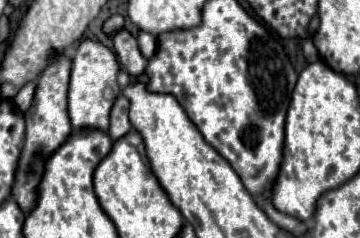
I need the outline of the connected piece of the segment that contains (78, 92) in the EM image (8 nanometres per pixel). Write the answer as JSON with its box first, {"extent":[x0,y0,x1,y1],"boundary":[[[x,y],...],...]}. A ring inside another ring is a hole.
{"extent":[68,40,120,130],"boundary":[[[82,40],[76,48],[72,58],[72,76],[70,76],[70,90],[68,90],[68,114],[72,120],[74,130],[80,128],[98,128],[106,130],[110,120],[110,110],[120,94],[116,76],[120,72],[120,64],[116,54],[96,40]]]}

